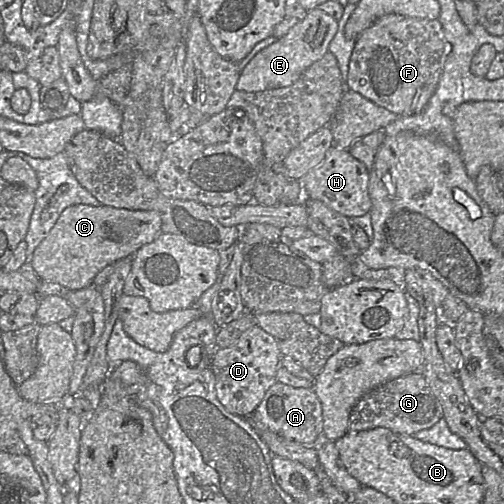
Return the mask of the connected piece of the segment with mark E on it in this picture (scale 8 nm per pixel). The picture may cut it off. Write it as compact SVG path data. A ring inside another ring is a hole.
M316 8L308 11L306 17L298 21L284 36L274 43L260 50L240 71L236 90L245 92L258 92L268 89L284 88L296 82L303 72L314 62L321 59L328 52L329 44L339 28L338 20L332 18L324 11Z

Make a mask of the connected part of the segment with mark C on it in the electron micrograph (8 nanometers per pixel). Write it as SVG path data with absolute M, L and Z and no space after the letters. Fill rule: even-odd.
M73 205L65 208L55 225L38 245L29 264L43 282L57 283L69 290L91 285L95 276L106 266L132 256L145 244L153 241L161 232L162 220L156 211L128 210L110 206Z

